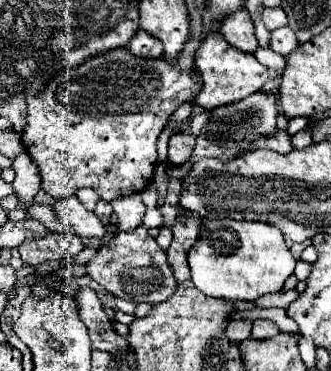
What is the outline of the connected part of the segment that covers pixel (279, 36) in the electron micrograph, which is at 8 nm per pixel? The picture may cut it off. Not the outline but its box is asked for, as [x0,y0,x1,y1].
[271,26,299,56]

